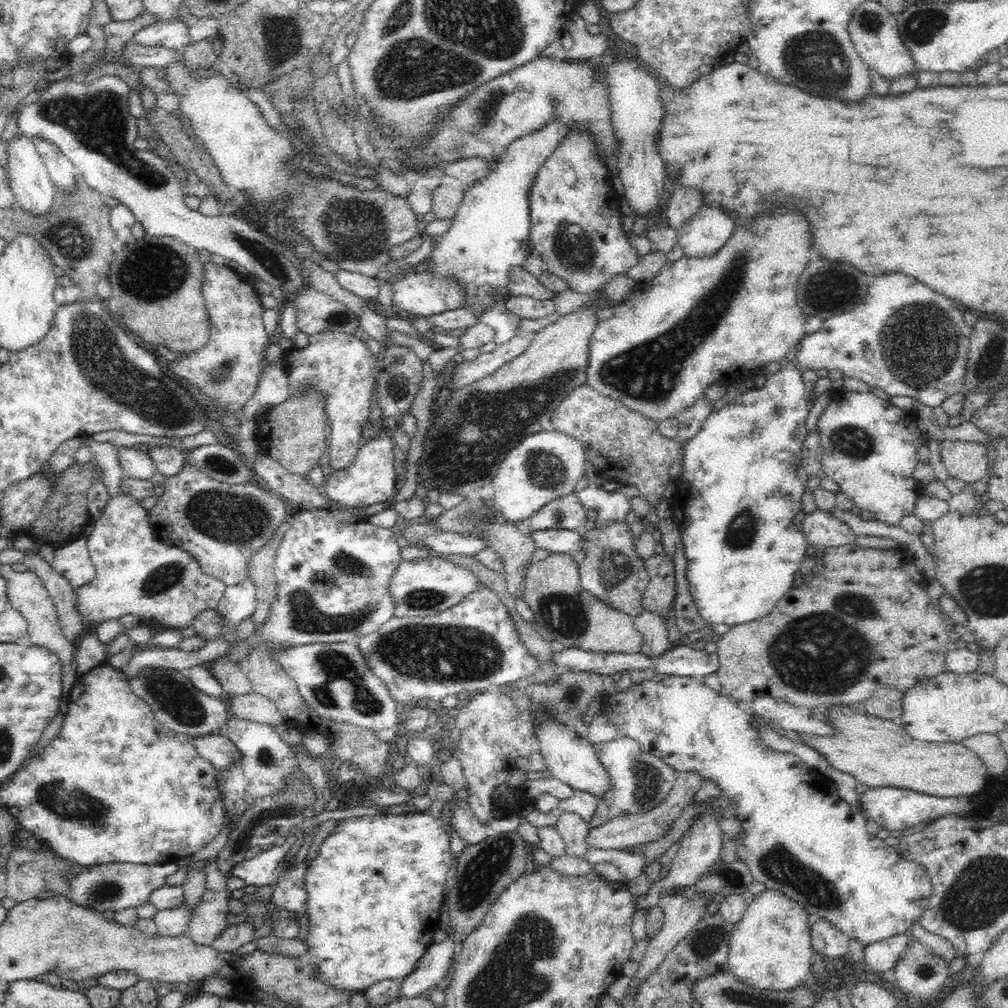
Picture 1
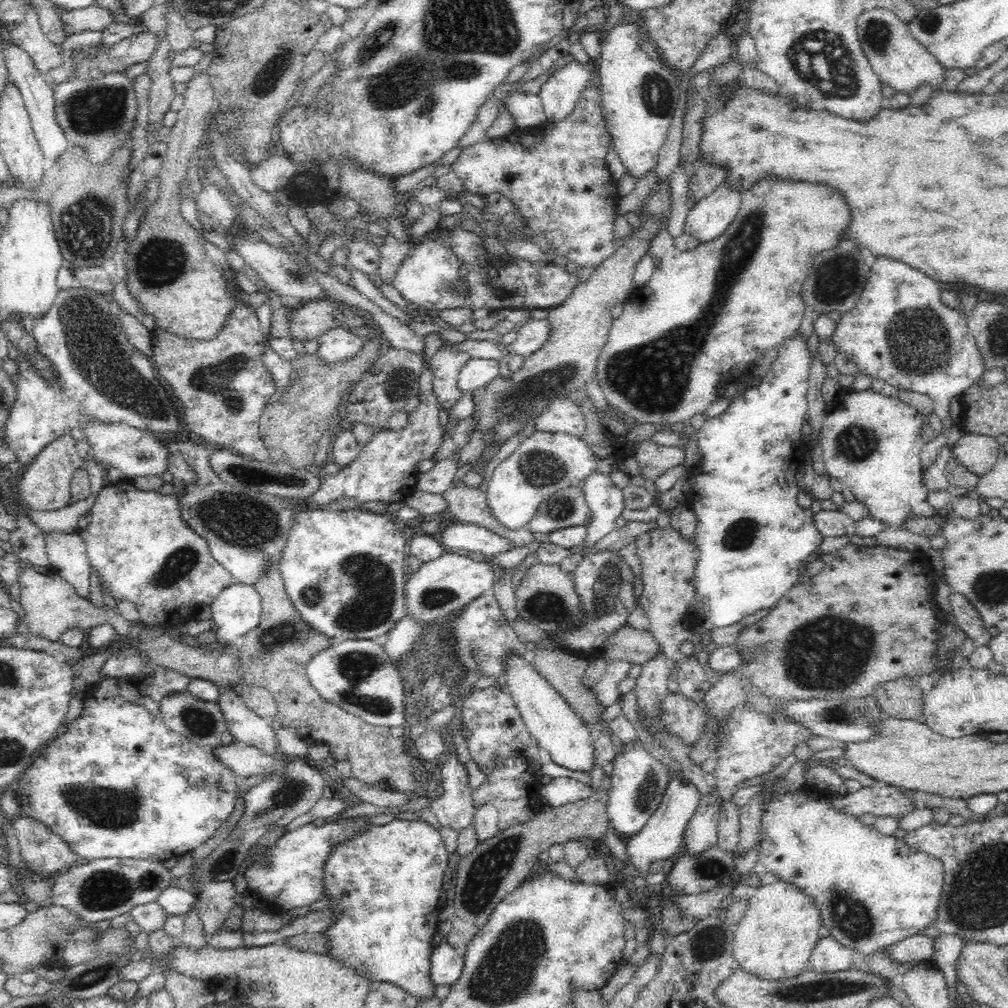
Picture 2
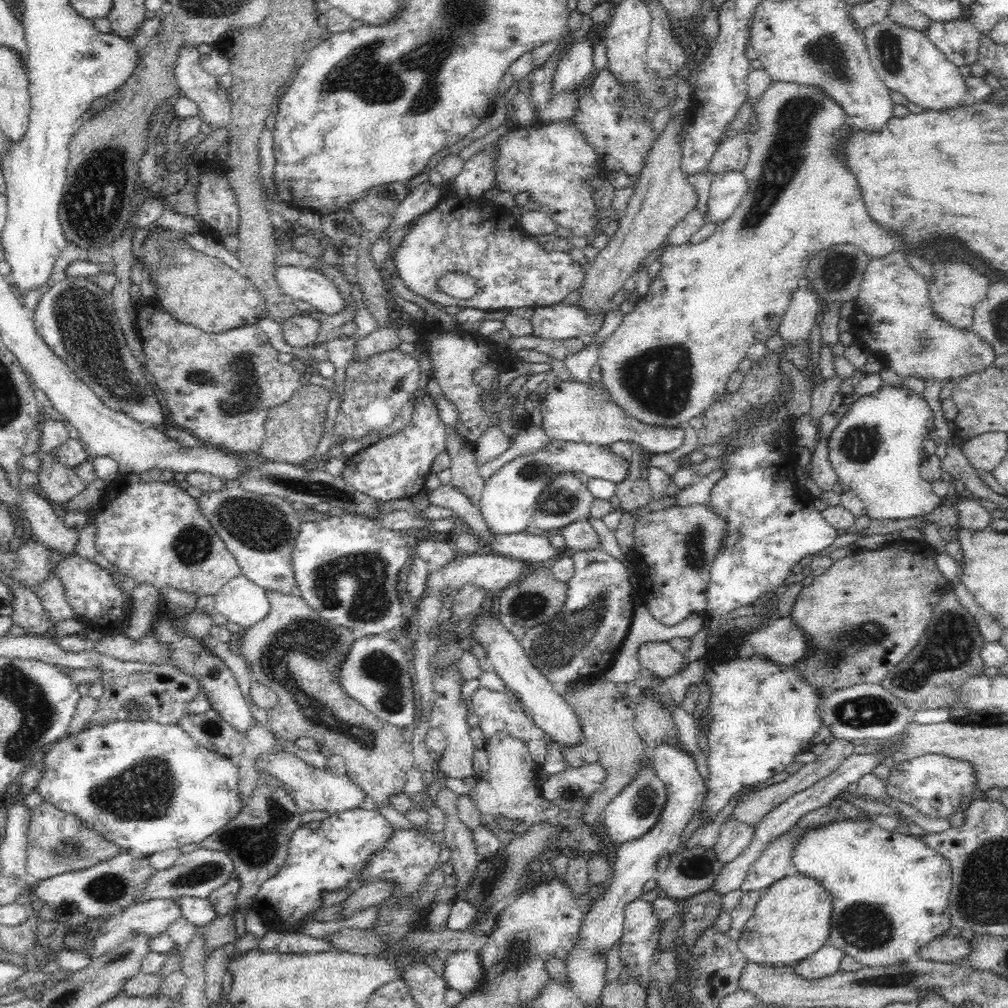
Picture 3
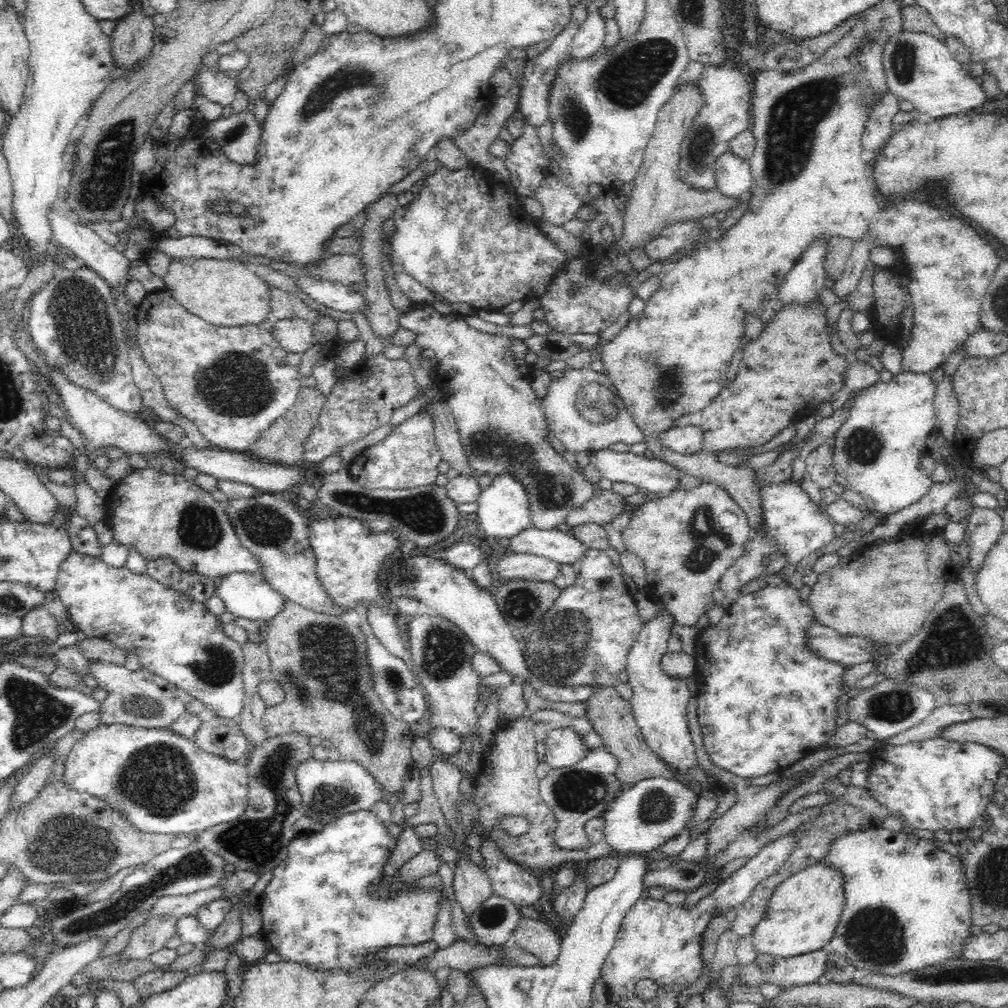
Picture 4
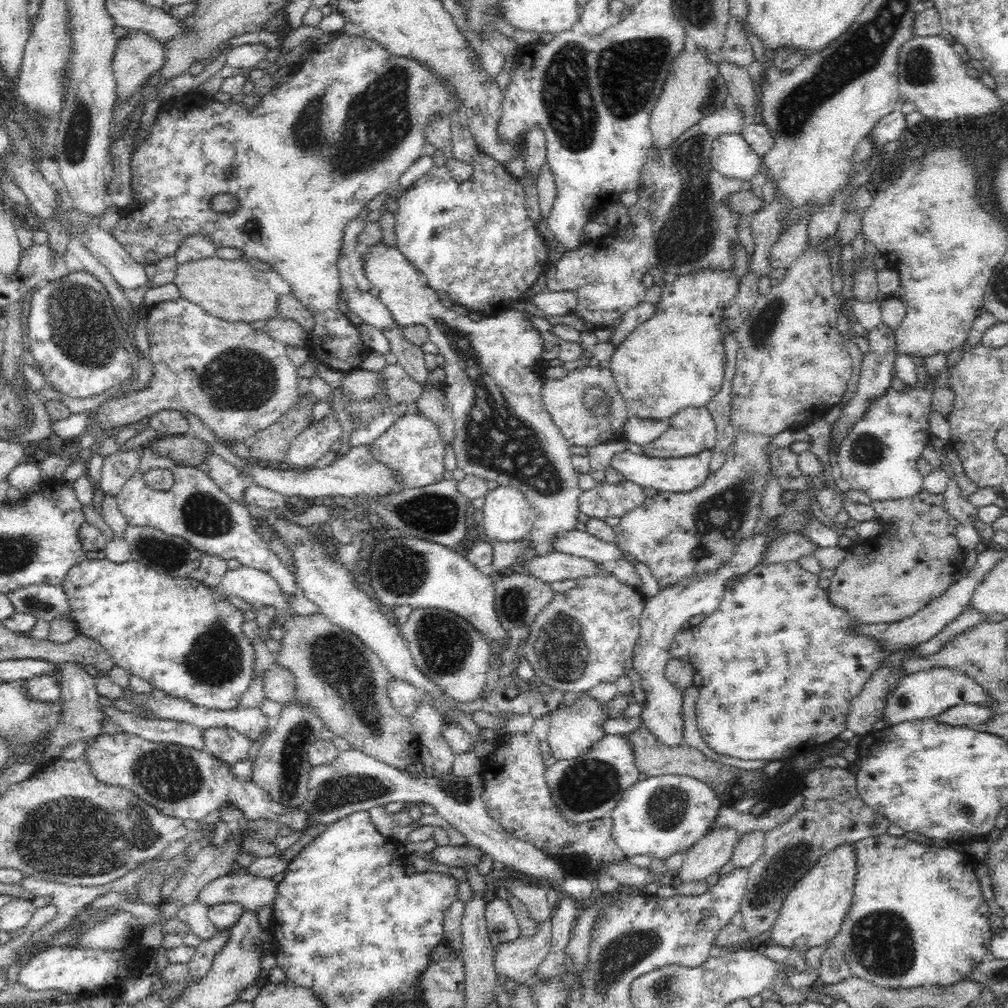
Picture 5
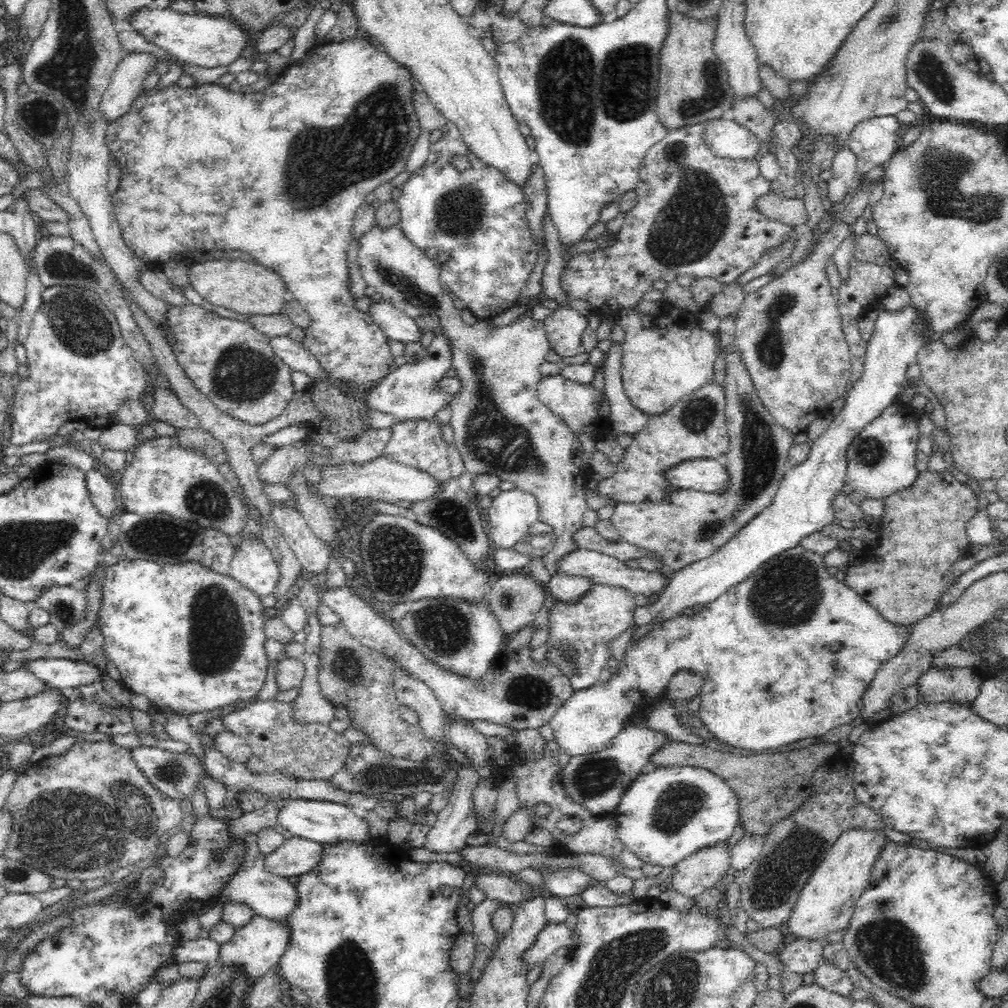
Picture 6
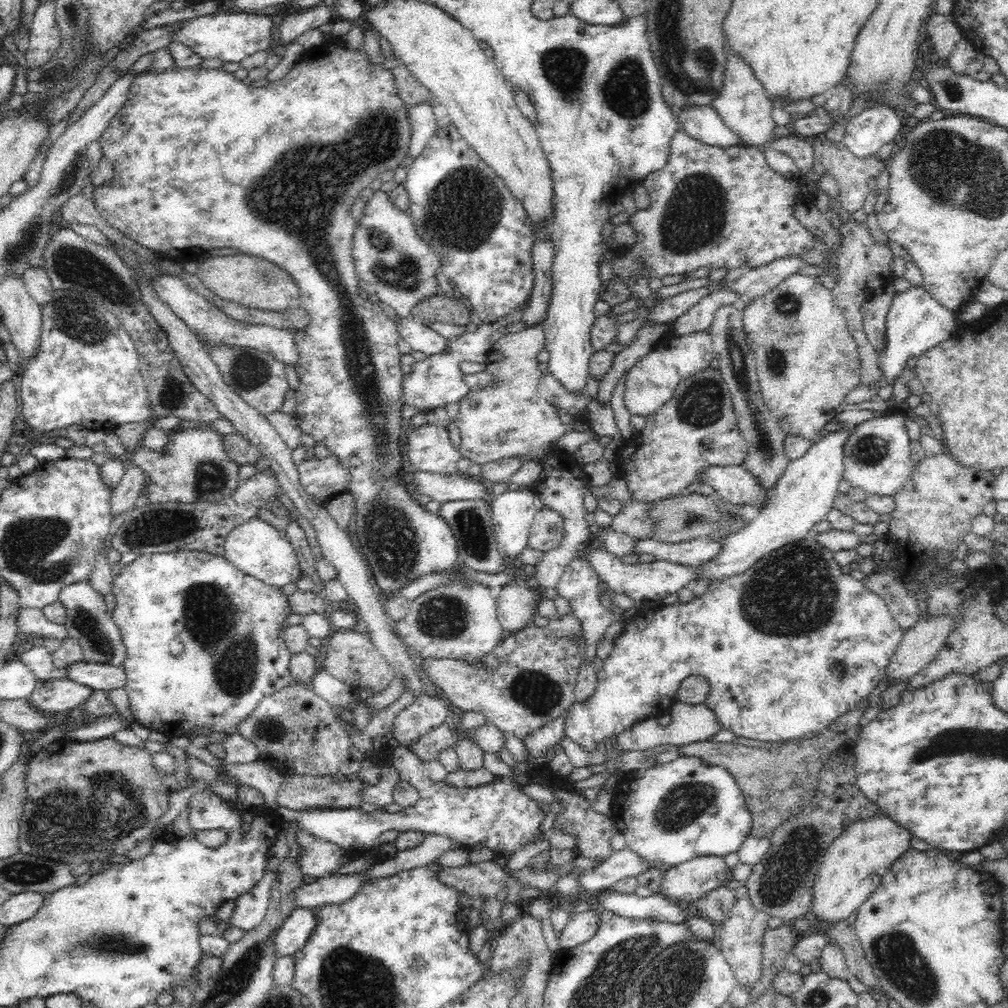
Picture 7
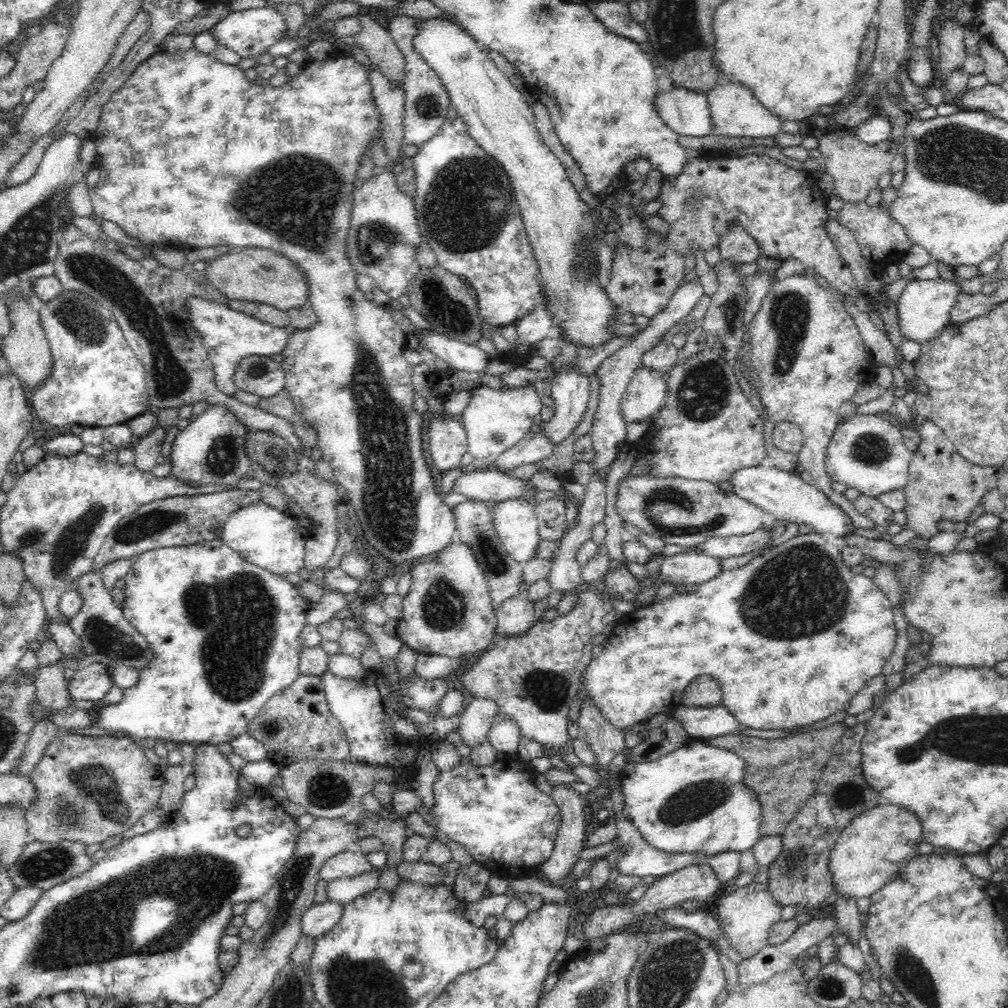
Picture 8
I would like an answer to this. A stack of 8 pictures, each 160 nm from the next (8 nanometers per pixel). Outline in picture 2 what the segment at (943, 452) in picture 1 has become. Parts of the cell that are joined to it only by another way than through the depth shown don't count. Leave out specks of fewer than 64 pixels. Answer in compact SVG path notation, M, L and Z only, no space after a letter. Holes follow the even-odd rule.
M964 433L951 446L951 456L970 472L982 476L997 461L1000 447L995 437Z

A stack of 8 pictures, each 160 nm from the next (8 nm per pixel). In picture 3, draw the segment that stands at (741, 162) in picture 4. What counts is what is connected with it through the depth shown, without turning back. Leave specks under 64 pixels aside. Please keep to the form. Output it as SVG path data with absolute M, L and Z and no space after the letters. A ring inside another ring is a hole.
M742 171L719 173L714 176L706 204L708 210L703 216L705 222L721 225L728 220L734 214L747 190L747 179Z

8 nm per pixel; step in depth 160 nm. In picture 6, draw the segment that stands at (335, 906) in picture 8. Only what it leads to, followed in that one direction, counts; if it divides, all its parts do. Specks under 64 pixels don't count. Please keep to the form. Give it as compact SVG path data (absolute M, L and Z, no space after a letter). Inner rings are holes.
M254 915L246 926L235 928L229 941L220 945L217 964L231 966L245 972L247 984L254 984L260 976L264 976L270 968L278 964L280 957L284 954L290 942L290 927L287 926L285 919L270 920L258 915Z

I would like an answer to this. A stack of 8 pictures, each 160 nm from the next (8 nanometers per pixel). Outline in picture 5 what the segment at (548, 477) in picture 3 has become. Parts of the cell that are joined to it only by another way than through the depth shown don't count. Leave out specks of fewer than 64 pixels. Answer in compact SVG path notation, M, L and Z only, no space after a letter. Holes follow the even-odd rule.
M629 450L616 452L611 458L611 467L622 474L625 480L635 482L643 488L654 488L657 492L687 493L698 488L709 476L712 450L703 450L684 458L652 458ZM510 486L489 490L482 506L482 528L490 541L514 542L532 530L534 510L525 494Z

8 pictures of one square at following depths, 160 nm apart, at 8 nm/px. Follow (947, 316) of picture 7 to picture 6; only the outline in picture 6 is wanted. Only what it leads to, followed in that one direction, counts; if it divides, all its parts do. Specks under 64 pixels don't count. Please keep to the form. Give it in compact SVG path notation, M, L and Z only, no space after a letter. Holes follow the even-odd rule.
M911 302L898 312L884 311L878 315L873 335L867 341L864 372L854 387L848 389L842 410L833 416L829 427L810 443L808 458L798 466L788 467L770 506L754 516L724 546L708 558L692 562L671 574L670 582L666 590L659 594L658 600L652 605L638 607L634 612L637 627L648 624L662 627L683 615L686 608L693 609L696 605L706 607L731 587L749 578L764 562L798 546L806 536L821 531L833 522L835 514L832 501L845 484L848 447L858 436L859 430L878 418L887 406L895 402L898 392L903 390L907 368L910 363L916 363L916 355L925 342L924 319L917 314Z

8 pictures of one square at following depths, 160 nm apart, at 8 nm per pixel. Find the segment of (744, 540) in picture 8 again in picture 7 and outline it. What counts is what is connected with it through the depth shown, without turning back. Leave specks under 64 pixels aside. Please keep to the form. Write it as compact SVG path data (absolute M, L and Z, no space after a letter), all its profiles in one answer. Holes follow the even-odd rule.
M656 538L637 539L633 552L638 555L642 552L652 554L656 561L664 560L684 566L700 566L715 557L722 550L722 545L723 542L716 542L708 538L677 543L662 542Z

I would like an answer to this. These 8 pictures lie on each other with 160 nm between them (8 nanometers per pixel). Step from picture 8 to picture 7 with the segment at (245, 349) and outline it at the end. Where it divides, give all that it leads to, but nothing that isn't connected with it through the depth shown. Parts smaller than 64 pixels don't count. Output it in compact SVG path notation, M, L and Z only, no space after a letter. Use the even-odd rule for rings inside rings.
M159 274L151 284L155 293L162 302L171 306L171 309L190 327L196 334L198 341L203 347L216 347L222 343L236 347L256 348L262 352L272 355L276 360L285 365L291 364L296 367L298 364L298 347L294 342L294 329L277 329L261 324L246 324L239 320L230 318L222 312L215 304L212 305L208 299L199 295L194 289L186 284L180 277Z

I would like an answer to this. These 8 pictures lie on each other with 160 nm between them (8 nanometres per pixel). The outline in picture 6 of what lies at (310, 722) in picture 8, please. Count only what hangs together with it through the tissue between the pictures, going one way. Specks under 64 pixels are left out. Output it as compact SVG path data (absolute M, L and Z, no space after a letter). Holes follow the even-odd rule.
M275 698L254 701L245 708L231 710L222 718L222 725L226 731L238 734L248 742L254 756L263 762L265 770L287 770L304 780L329 780L343 769L352 746L342 734L332 731L328 723L294 723L291 702L281 702Z

